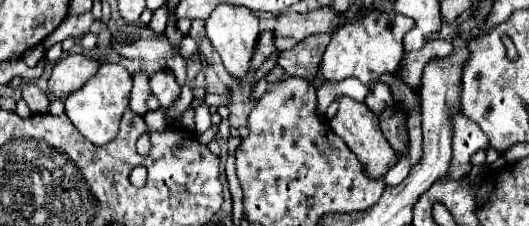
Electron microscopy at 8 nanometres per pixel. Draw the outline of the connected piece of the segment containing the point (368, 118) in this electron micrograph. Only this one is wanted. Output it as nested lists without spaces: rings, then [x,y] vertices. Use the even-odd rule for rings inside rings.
[[[341,95],[335,99],[339,103],[339,111],[333,117],[333,121],[329,121],[331,129],[347,143],[347,147],[359,157],[359,161],[365,165],[367,173],[371,177],[381,177],[387,173],[389,167],[395,165],[395,151],[391,149],[389,141],[385,139],[385,135],[381,133],[379,127],[379,117],[375,113],[369,113],[369,107],[365,103],[353,101],[347,95]]]

